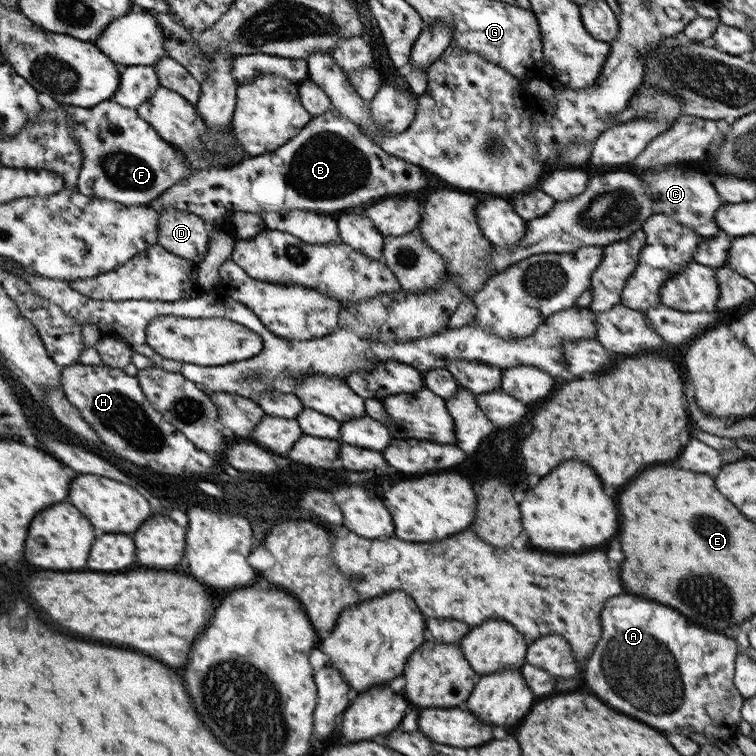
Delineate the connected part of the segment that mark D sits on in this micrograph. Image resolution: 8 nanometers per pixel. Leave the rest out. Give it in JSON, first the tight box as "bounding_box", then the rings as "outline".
{"bounding_box":[157,209,208,264],"outline":[[[175,209],[159,210],[157,240],[167,252],[198,264],[208,243],[205,221],[196,214]]]}

